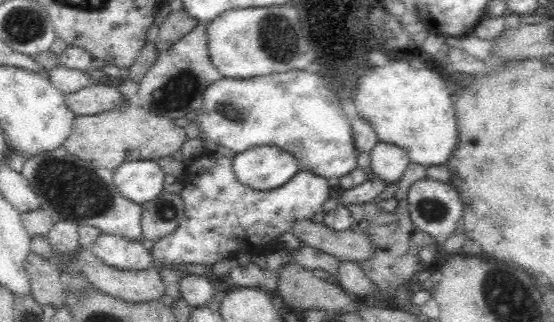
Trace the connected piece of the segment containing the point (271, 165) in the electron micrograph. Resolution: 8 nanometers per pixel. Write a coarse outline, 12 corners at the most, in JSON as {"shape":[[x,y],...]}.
{"shape":[[267,145],[236,153],[236,179],[256,191],[299,171],[291,153]]}

